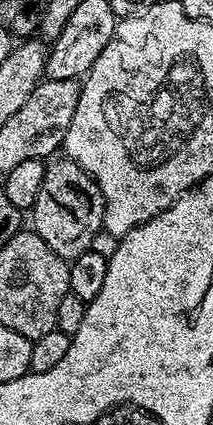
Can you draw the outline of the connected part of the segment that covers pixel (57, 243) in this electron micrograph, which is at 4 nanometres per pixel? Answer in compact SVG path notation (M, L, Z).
M69 159L61 160L51 160L44 171L44 183L40 183L40 195L36 195L32 210L32 229L56 255L71 261L85 253L92 239L103 232L104 198L100 187L77 163Z

